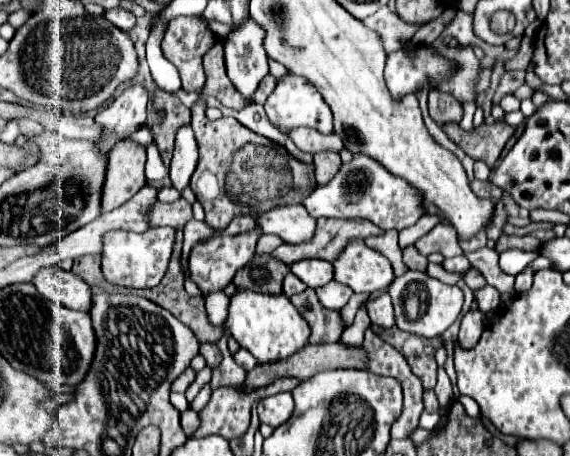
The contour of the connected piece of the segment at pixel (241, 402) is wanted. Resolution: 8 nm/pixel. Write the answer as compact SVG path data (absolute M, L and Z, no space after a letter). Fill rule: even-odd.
M277 379L273 381L269 387L263 387L263 389L257 389L253 393L243 393L243 387L237 387L237 389L231 389L231 387L221 387L217 391L213 391L211 395L211 401L207 403L207 407L199 413L201 417L201 427L197 429L197 433L193 437L207 437L207 435L221 435L225 439L233 439L233 437L241 437L247 427L249 427L249 415L251 415L251 407L257 399L263 399L267 395L275 395L275 393L281 393L281 391L293 391L295 387L299 385L297 379Z

